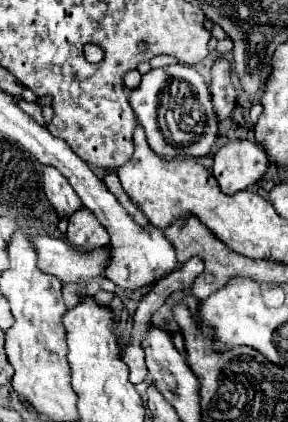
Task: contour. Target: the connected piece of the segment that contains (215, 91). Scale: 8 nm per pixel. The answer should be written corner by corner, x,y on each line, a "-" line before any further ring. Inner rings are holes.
220,56
214,60
212,70
210,70
212,82
210,82
210,94
214,108
220,116
220,120
228,118
236,100
236,86
232,80
232,64
226,56

